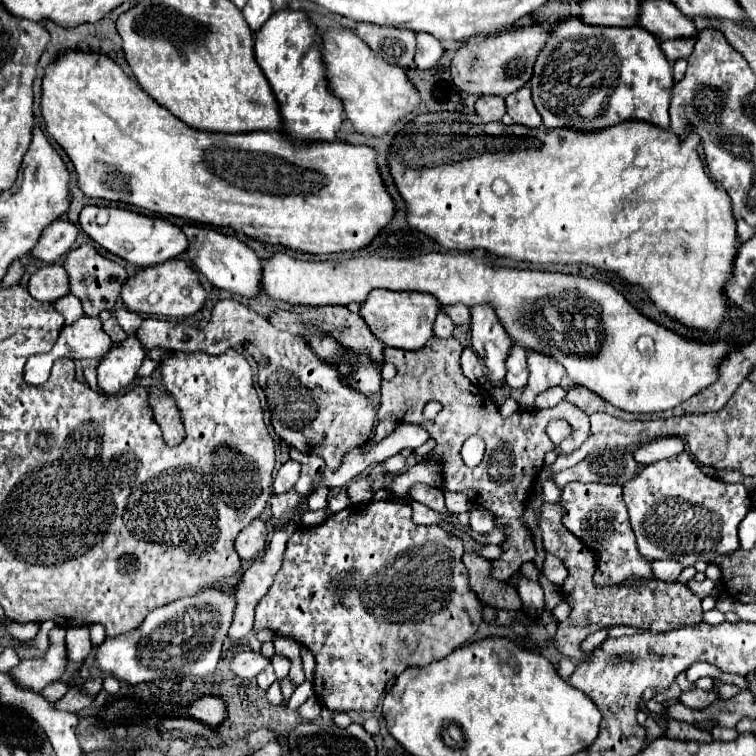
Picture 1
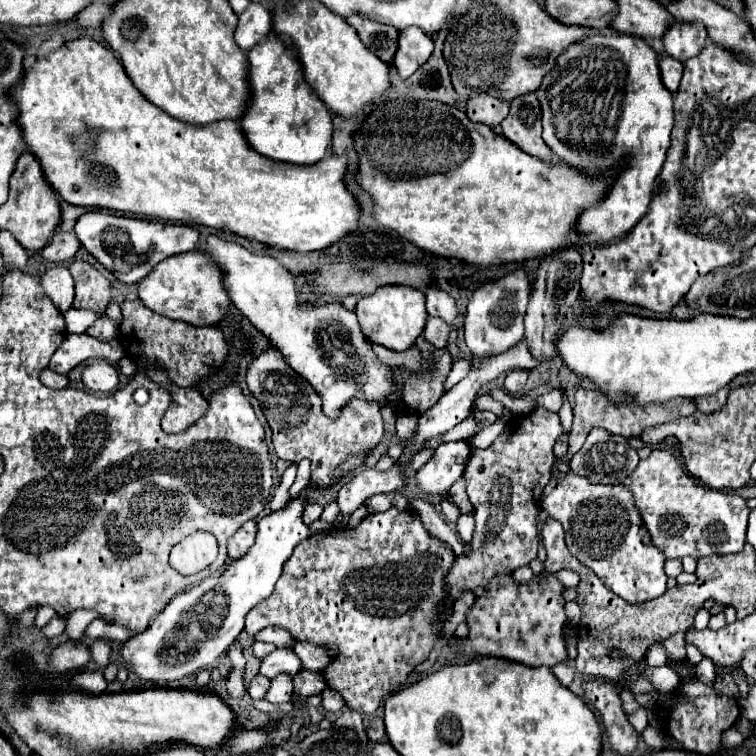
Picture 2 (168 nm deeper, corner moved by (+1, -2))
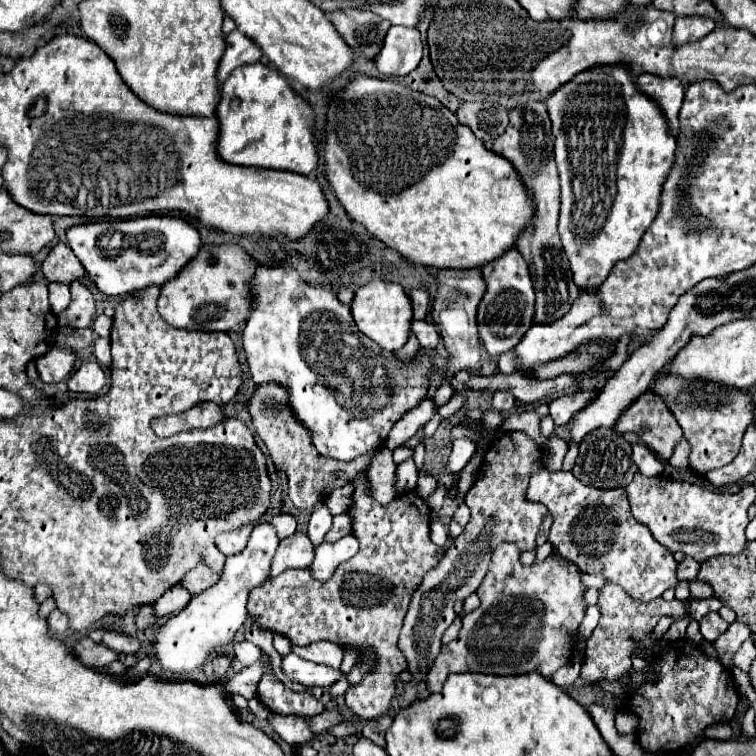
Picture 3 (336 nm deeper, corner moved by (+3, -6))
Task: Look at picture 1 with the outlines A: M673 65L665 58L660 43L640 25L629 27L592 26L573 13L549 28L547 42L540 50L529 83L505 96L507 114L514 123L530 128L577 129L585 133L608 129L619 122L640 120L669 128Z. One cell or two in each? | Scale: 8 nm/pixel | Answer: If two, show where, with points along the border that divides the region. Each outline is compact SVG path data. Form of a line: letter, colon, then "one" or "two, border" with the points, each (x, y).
A: two, border (529, 83), (531, 99), (540, 114), (542, 125)

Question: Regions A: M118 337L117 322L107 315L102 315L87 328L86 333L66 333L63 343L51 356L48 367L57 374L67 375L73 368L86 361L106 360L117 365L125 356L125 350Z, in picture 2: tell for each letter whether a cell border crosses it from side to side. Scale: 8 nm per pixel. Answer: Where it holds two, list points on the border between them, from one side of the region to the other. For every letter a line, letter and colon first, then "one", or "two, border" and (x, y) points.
A: two, border (85, 333), (101, 341), (117, 339)

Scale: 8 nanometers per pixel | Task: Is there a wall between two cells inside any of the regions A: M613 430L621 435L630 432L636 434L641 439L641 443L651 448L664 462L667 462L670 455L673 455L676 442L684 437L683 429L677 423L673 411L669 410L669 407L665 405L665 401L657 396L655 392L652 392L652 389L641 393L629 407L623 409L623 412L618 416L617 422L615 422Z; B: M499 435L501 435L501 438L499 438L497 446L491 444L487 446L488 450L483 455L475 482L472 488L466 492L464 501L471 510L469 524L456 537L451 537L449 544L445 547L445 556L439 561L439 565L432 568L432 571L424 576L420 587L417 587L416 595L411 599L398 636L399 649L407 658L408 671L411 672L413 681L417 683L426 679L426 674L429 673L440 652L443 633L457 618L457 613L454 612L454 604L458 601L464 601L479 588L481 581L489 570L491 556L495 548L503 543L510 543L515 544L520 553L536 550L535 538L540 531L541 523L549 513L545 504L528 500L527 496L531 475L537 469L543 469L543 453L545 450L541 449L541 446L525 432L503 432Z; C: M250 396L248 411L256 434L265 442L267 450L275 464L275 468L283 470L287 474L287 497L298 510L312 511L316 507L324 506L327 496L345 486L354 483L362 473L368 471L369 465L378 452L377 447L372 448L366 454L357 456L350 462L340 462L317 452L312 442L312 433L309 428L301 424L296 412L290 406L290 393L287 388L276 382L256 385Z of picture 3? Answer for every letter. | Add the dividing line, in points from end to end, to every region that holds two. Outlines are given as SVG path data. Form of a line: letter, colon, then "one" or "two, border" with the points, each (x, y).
A: one
B: one
C: one

